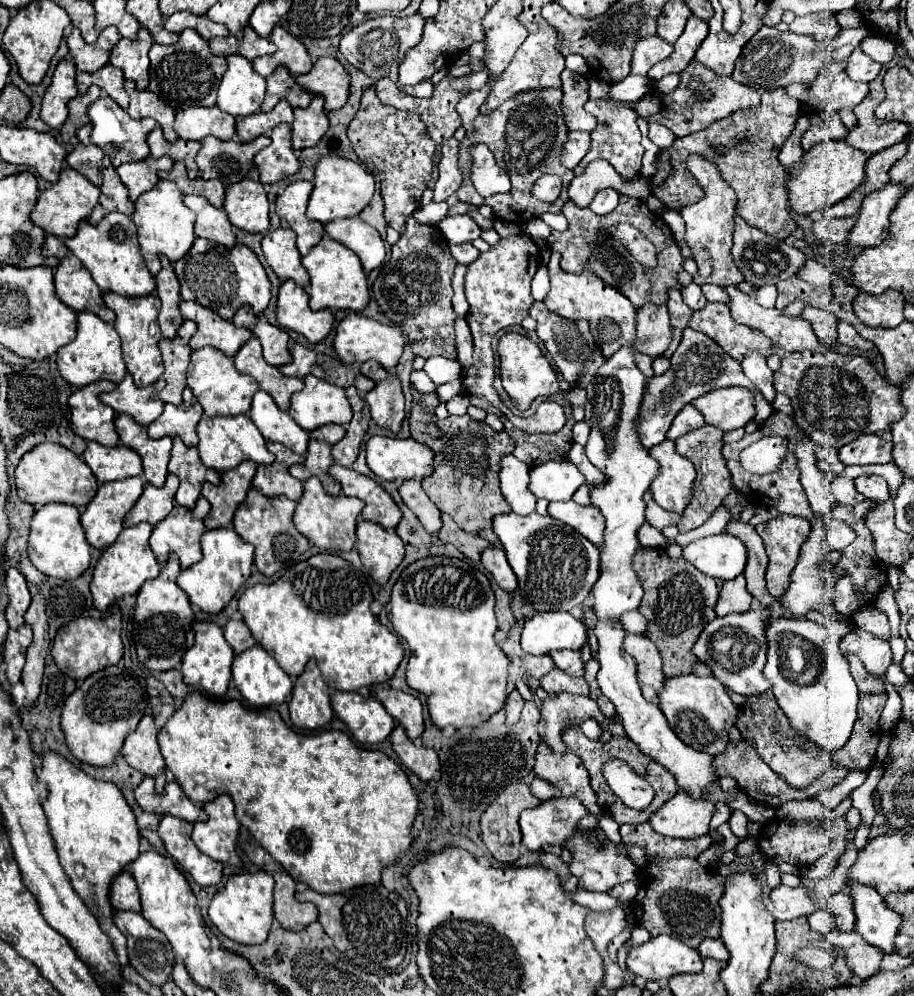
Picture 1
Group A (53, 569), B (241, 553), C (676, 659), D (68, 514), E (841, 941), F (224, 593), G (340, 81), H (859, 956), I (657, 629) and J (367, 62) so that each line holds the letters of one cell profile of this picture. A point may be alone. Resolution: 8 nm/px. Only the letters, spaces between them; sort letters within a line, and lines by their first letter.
A D
B F
C I
E H
G
J

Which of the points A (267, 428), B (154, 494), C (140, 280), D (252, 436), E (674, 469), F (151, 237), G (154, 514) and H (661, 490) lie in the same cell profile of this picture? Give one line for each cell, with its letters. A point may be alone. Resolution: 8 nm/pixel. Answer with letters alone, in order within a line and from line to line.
A
B G
C
D
E H
F

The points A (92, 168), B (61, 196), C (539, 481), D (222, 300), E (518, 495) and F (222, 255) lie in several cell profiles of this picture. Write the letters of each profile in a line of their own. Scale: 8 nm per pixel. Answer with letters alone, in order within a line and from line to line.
A
B
C
D F
E

